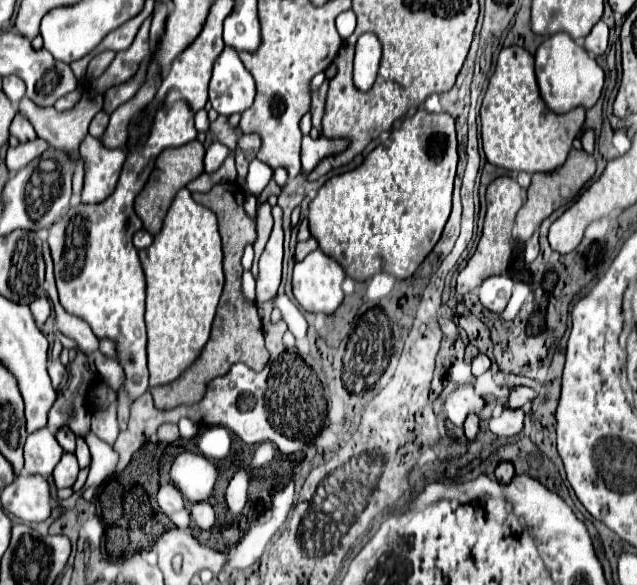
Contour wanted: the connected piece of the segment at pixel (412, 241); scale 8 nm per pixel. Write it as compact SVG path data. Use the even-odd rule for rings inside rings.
M419 108L413 116L405 118L385 142L371 150L359 168L333 176L319 188L309 204L311 236L317 238L319 248L335 258L345 268L345 274L357 282L365 282L377 272L387 272L395 278L409 278L441 238L451 212L455 168L457 138L453 116L445 112L431 114Z

